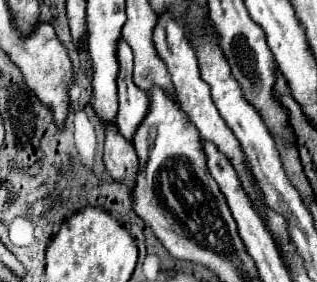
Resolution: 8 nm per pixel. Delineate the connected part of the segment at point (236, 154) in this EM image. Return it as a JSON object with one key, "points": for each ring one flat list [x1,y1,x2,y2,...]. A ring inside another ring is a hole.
{"points":[[163,16,163,20,157,18,157,26,155,26,155,48,159,52,159,58,167,64,167,70,169,70,171,80,175,84,179,108,189,116,191,124,199,130,199,136,203,140,207,140,207,142,213,142,219,148,219,152,223,152,231,160,231,164,235,166,235,170,239,174,239,180,241,180,245,192,253,200,253,206,259,208,259,204,257,204,257,194,259,192,257,192,257,186,255,186,255,178,251,176,251,172,247,168,247,160,245,160,245,154,241,150,241,144,235,138,235,134,231,132,231,128,223,122,223,118,219,116,215,104,211,100,209,84,199,74,199,64,197,64,195,50,191,48,191,44,187,44,187,40,183,40,183,32,179,32,179,24,171,24,171,20,167,20,167,16]]}

